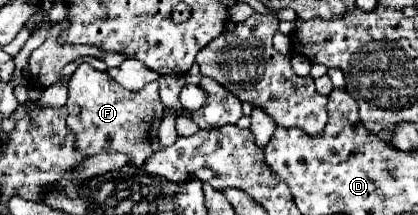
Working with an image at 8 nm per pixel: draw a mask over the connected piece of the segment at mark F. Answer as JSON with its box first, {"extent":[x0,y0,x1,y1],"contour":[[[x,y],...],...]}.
{"extent":[67,63,163,171],"contour":[[[81,63],[75,73],[71,75],[69,83],[67,83],[67,91],[69,91],[69,99],[67,99],[67,129],[71,129],[71,133],[75,135],[75,149],[79,149],[79,153],[85,153],[85,157],[103,153],[103,151],[119,151],[125,153],[129,157],[129,167],[143,171],[143,165],[147,161],[147,157],[151,157],[153,153],[161,151],[161,143],[157,137],[157,129],[161,125],[163,119],[163,105],[159,101],[159,83],[147,83],[143,89],[139,91],[127,91],[123,87],[119,87],[105,71],[97,71],[87,63]]]}

